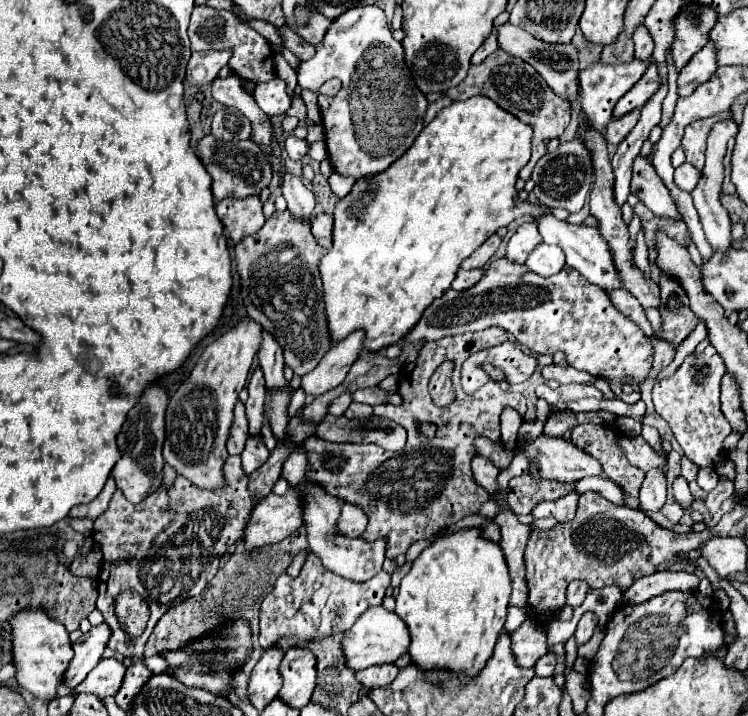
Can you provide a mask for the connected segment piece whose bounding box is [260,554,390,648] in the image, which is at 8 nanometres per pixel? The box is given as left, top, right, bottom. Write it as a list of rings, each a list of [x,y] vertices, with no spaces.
[[[310,554],[306,558],[298,578],[290,578],[288,574],[278,576],[272,592],[262,600],[262,604],[260,604],[260,644],[262,644],[262,648],[272,648],[282,638],[296,638],[302,642],[314,642],[314,640],[324,640],[328,636],[334,636],[338,632],[346,632],[364,610],[368,610],[370,606],[382,604],[384,592],[388,586],[390,586],[388,572],[380,572],[374,578],[370,578],[368,582],[352,582],[352,580],[346,580],[346,578],[326,570],[322,566],[320,558]]]

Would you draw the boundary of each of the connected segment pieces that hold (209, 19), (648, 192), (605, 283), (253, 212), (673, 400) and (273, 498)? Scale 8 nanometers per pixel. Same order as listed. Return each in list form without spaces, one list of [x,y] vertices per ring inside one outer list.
[[[196,6],[192,12],[192,18],[190,18],[188,36],[190,36],[192,50],[232,50],[232,58],[230,58],[228,66],[242,80],[260,82],[260,80],[276,78],[274,64],[272,64],[274,52],[272,52],[268,40],[264,36],[260,36],[254,28],[250,28],[250,24],[240,22],[228,10],[214,10],[208,6]]]
[[[642,156],[634,160],[630,192],[636,194],[646,204],[646,208],[650,208],[656,216],[668,216],[680,220],[680,216],[676,216],[676,204],[672,204],[672,196],[668,196],[668,188],[660,184],[656,170]]]
[[[552,214],[538,218],[538,232],[546,244],[556,244],[566,254],[566,264],[578,270],[588,282],[604,288],[614,290],[620,288],[620,280],[616,280],[616,268],[612,268],[612,256],[608,256],[608,246],[600,240],[600,232],[594,226],[574,226],[562,220],[556,220]]]
[[[258,194],[246,196],[242,200],[228,196],[216,202],[216,214],[224,222],[226,234],[232,242],[240,242],[244,236],[260,230],[266,220]]]
[[[708,346],[700,354],[688,354],[680,368],[660,382],[656,382],[652,398],[656,412],[670,424],[676,440],[680,442],[684,454],[700,468],[716,468],[726,460],[724,438],[732,432],[728,420],[720,412],[720,378],[724,376],[724,360]]]
[[[286,492],[284,496],[268,494],[250,512],[244,528],[244,542],[248,550],[282,542],[300,528],[300,496]]]

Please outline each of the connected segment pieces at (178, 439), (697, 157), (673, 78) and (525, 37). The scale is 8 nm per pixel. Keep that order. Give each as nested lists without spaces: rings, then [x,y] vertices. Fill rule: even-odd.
[[[254,320],[238,322],[238,326],[222,334],[202,352],[188,380],[170,398],[166,410],[164,460],[176,470],[178,476],[188,478],[198,488],[214,490],[224,486],[222,466],[228,458],[226,442],[234,420],[234,404],[246,384],[260,340],[260,324]]]
[[[732,110],[720,112],[720,114],[710,116],[710,118],[696,120],[696,122],[692,122],[692,124],[686,126],[686,132],[684,132],[684,138],[682,138],[682,146],[686,150],[686,162],[690,162],[692,166],[696,166],[700,172],[704,168],[706,138],[710,134],[710,128],[712,128],[712,124],[716,124],[720,120],[726,120],[726,118],[732,118]]]
[[[671,49],[668,50],[666,54],[668,60],[668,94],[662,103],[662,117],[659,123],[661,129],[663,129],[671,120],[676,100],[678,99],[678,87],[677,87],[677,78],[678,72],[674,68],[674,61],[672,60]]]
[[[510,22],[498,26],[496,36],[498,36],[498,44],[504,52],[532,64],[536,68],[536,72],[540,72],[540,76],[544,76],[548,86],[558,96],[568,98],[570,104],[576,102],[576,96],[578,96],[578,50],[574,44],[546,44],[546,42],[534,38],[532,34],[528,34],[526,30],[516,28]]]

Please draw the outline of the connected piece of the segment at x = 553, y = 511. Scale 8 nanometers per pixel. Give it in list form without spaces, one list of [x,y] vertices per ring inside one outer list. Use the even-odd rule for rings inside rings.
[[[576,492],[568,494],[568,496],[562,496],[558,498],[556,502],[540,502],[538,506],[532,508],[532,516],[534,518],[548,518],[548,516],[554,516],[558,522],[566,522],[566,520],[572,520],[574,512],[576,512]]]

